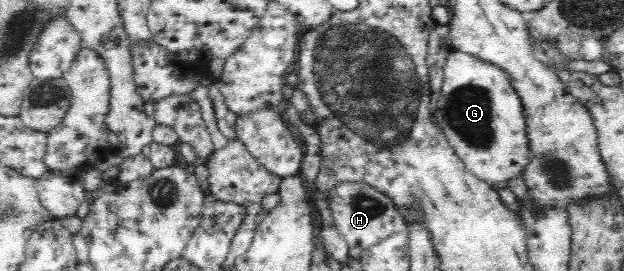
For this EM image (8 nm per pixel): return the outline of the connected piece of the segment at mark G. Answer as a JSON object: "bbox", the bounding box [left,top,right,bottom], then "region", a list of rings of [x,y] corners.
{"bbox":[433,50,531,184],"region":[[[454,50],[447,56],[443,66],[444,80],[437,100],[438,106],[433,111],[433,119],[447,137],[449,145],[457,152],[457,156],[465,162],[467,170],[471,170],[477,178],[499,184],[517,179],[525,174],[531,162],[529,149],[529,132],[525,109],[512,85],[510,74],[496,64],[485,62],[477,56]]]}

